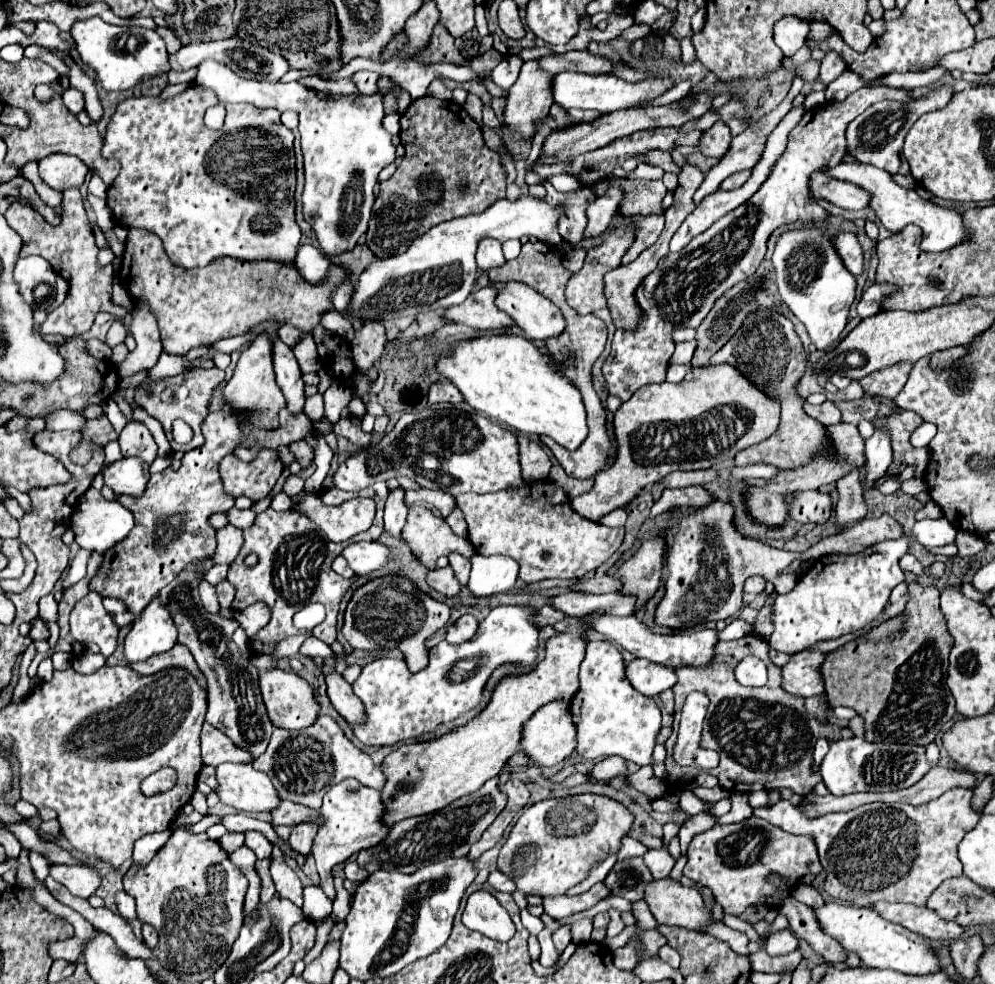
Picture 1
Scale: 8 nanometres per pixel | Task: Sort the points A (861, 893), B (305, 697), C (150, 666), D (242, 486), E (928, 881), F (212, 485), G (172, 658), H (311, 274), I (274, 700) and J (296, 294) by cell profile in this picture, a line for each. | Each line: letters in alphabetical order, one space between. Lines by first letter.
A E
B I
C G
D
F
H
J

